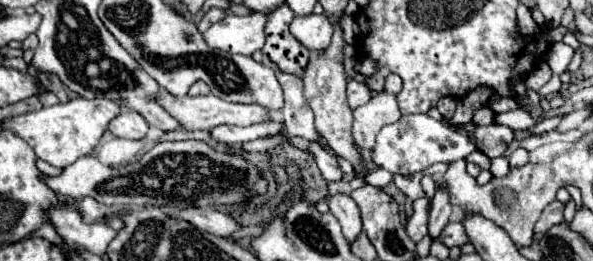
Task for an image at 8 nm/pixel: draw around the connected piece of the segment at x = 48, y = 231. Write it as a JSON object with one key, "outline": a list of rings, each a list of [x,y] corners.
{"outline":[[[45,224],[45,226],[43,226],[43,228],[39,228],[37,232],[33,232],[31,236],[35,236],[35,234],[37,234],[37,236],[41,236],[41,238],[47,238],[47,240],[49,240],[49,242],[53,242],[53,244],[61,244],[61,236],[55,232],[55,228],[53,228],[51,224]]]}

